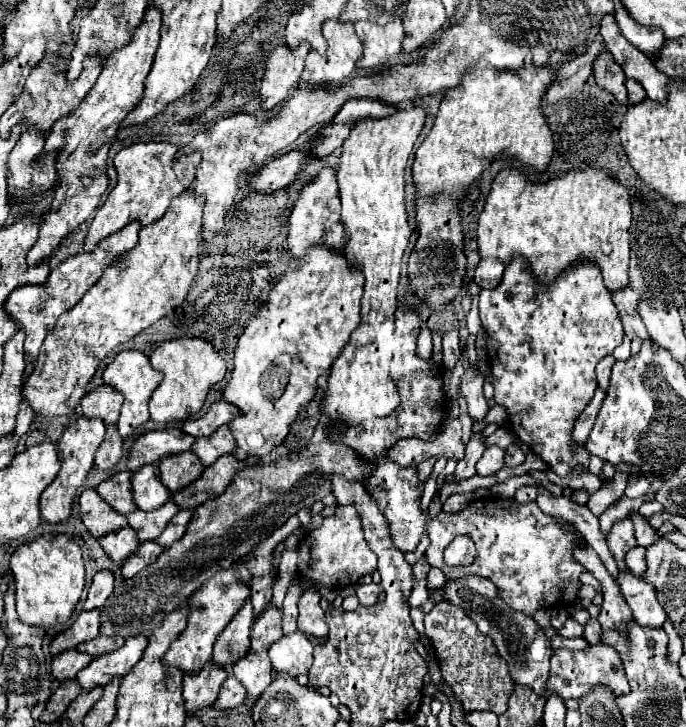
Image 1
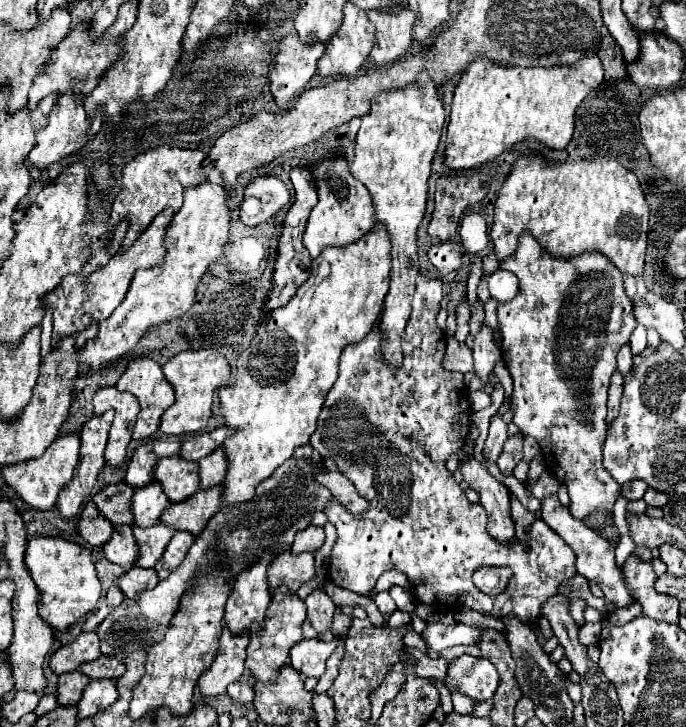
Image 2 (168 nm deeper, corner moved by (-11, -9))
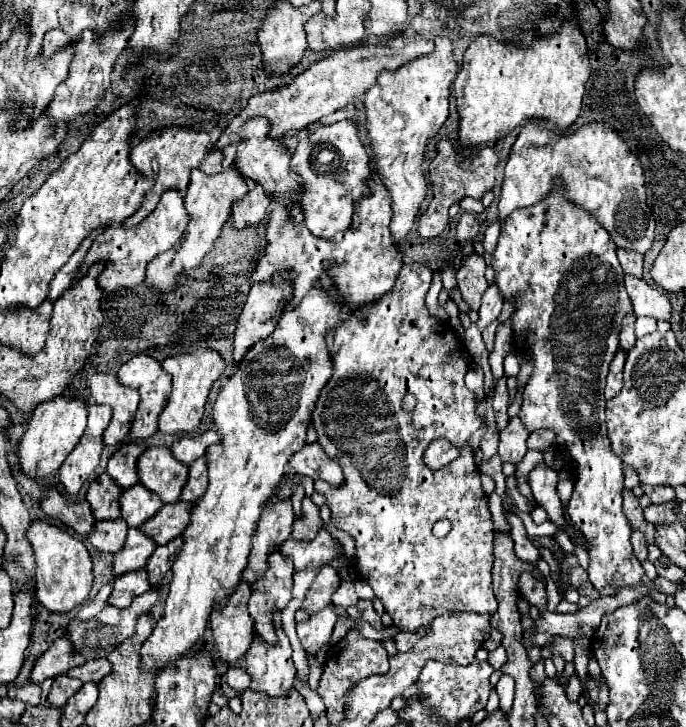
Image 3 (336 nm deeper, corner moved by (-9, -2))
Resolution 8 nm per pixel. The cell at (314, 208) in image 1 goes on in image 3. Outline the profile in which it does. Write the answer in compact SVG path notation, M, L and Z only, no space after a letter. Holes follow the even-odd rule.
M351 120L315 124L313 132L297 144L289 170L293 170L301 180L305 226L313 236L333 238L337 232L343 232L351 226L351 216L357 202L369 192L367 178L371 176L369 156L365 154L365 146L359 142L355 124Z

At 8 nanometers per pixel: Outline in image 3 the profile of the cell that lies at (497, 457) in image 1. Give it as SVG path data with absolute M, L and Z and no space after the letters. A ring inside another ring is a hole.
M511 418L509 426L501 432L499 440L499 456L503 462L513 462L519 464L527 452L527 440L529 432L525 430L523 422L519 418Z

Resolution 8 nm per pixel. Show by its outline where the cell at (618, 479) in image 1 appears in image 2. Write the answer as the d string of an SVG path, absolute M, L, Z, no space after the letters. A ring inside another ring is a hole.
M551 495L551 497L545 497L541 501L541 509L543 509L543 515L541 519L575 551L577 555L577 571L587 577L589 581L595 581L603 593L605 593L605 599L609 601L615 601L617 607L627 607L631 605L631 595L629 595L629 589L625 587L625 581L623 581L623 573L621 569L615 565L615 545L605 541L599 533L595 533L593 529L589 529L585 523L577 521L575 517L571 517L569 509L563 507L559 501L557 501L557 495Z

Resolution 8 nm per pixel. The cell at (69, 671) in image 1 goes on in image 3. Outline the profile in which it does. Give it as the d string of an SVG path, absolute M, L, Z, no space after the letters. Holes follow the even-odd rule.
M61 674L53 680L53 688L49 692L49 704L51 706L57 706L57 708L63 708L67 704L67 700L79 692L79 688L83 686L81 680L77 678L69 678L67 674Z

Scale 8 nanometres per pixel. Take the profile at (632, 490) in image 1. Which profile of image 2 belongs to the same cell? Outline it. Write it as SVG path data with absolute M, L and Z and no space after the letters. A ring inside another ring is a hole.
M647 489L645 495L643 495L643 501L645 501L647 505L651 505L651 507L663 507L663 505L667 505L669 495L667 495L667 493L659 493L659 491L655 491L655 489Z

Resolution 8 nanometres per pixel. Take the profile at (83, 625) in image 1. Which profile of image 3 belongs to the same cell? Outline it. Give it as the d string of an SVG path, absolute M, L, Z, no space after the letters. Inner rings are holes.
M57 638L51 648L39 656L33 672L31 672L31 680L35 684L41 684L47 678L55 678L59 674L65 674L67 670L75 668L75 666L83 666L85 658L81 654L77 654L77 650L73 650L73 644L69 642L69 638Z

